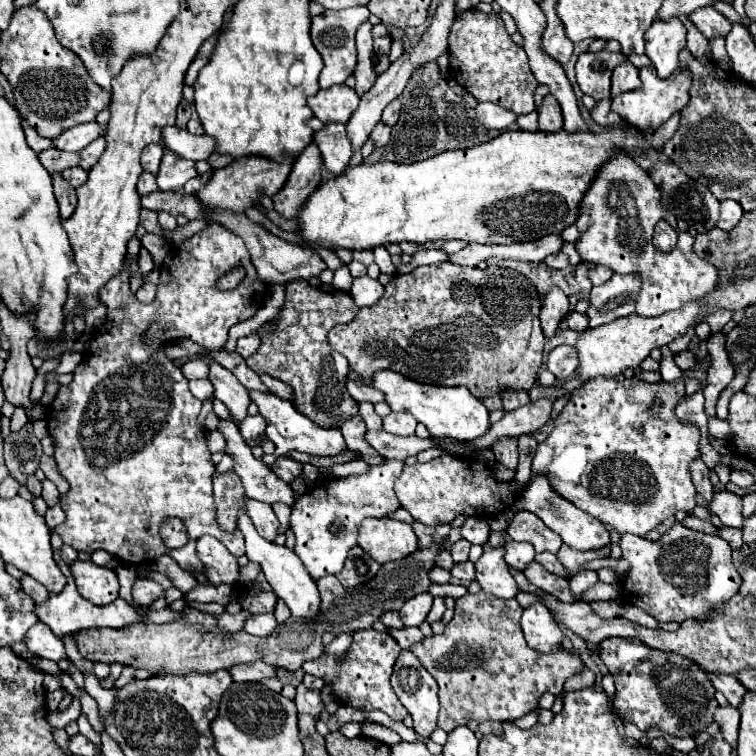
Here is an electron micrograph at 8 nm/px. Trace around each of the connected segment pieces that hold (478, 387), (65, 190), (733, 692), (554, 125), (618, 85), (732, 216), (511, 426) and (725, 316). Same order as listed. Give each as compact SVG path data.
M443 262L443 264L431 264L431 266L419 266L415 268L411 274L395 274L391 278L391 282L385 286L383 296L373 304L373 306L363 306L359 308L357 316L349 322L349 324L339 324L333 330L329 330L329 346L333 350L337 350L339 354L343 354L349 360L349 366L361 374L365 378L365 382L371 382L371 376L377 370L395 370L401 372L403 376L415 380L415 382L423 382L423 384L439 384L439 386L465 386L469 388L469 392L475 398L487 398L497 394L499 388L521 388L521 390L531 390L535 380L537 380L537 372L541 366L541 354L543 354L543 344L545 344L545 336L543 330L539 328L539 292L535 288L535 284L531 284L523 274L519 274L517 270L509 270L509 268L501 268L501 266L491 266L487 270L479 270L479 268L465 268L465 266L457 266L451 262Z
M53 174L53 188L55 188L55 198L59 202L61 218L69 218L75 212L75 206L77 206L75 188L71 184L67 184L61 178L61 174Z
M707 672L707 676L711 678L711 684L715 686L715 690L719 690L719 692L723 692L723 694L725 694L725 698L729 700L729 704L731 704L731 706L739 706L741 696L743 696L747 690L745 690L737 680L735 680L735 676L709 674L709 672Z
M545 96L541 106L537 108L539 112L539 130L541 132L557 132L563 128L563 116L561 116L561 106L553 96Z
M625 62L625 64L621 64L621 66L617 66L613 70L613 76L611 76L611 96L617 96L617 94L627 92L627 90L637 90L639 86L641 86L639 70L631 62Z
M723 200L721 202L721 218L719 218L717 226L721 230L731 230L731 228L735 228L739 224L741 216L743 216L741 204L737 204L733 200Z
M539 398L531 404L525 404L517 410L505 412L505 416L493 424L493 428L484 436L471 442L467 442L475 449L490 448L499 436L521 436L521 434L533 434L539 428L543 428L551 416L553 400L551 398Z
M717 310L713 312L713 316L707 316L707 324L711 326L711 334L717 334L721 332L721 328L731 320L731 314L729 310Z

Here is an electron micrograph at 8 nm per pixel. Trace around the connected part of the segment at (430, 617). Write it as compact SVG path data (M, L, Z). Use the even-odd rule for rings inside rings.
M433 598L433 608L431 608L431 612L427 614L427 622L433 624L433 622L441 620L443 612L445 612L445 602L443 602L443 598Z

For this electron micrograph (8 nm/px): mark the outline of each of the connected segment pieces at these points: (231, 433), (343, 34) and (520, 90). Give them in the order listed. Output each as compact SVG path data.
M221 420L219 432L223 432L227 438L225 452L233 456L233 462L235 462L233 470L239 474L239 478L245 486L245 494L249 498L255 498L265 504L275 504L275 502L283 502L287 506L295 504L293 490L289 488L289 484L281 482L271 472L269 466L265 466L263 462L253 458L251 448L245 444L245 440L239 434L239 428L235 424Z
M363 6L347 8L347 10L327 10L321 16L313 16L311 24L311 38L317 48L317 52L323 56L325 68L319 76L319 86L329 88L333 84L343 84L355 70L357 64L357 50L355 50L355 32L359 24L363 24L369 18L369 10Z
M475 8L463 12L449 34L449 76L455 78L477 102L493 102L519 114L535 110L533 92L537 80L529 68L527 54L505 30L499 14L483 14Z

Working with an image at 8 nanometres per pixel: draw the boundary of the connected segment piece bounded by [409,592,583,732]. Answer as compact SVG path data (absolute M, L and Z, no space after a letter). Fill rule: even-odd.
M465 594L457 598L455 616L445 626L443 634L425 636L421 644L409 648L427 672L439 684L439 718L437 726L445 732L467 724L469 720L517 720L539 708L539 698L545 692L559 696L569 676L583 668L579 654L559 650L555 654L539 654L525 644L519 620L523 608L515 598L501 600L485 594Z

